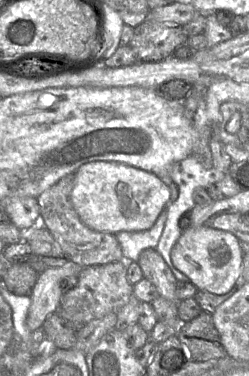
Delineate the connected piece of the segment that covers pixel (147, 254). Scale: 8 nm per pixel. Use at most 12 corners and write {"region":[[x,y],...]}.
{"region":[[155,248],[140,253],[143,277],[178,304],[177,279]]}

